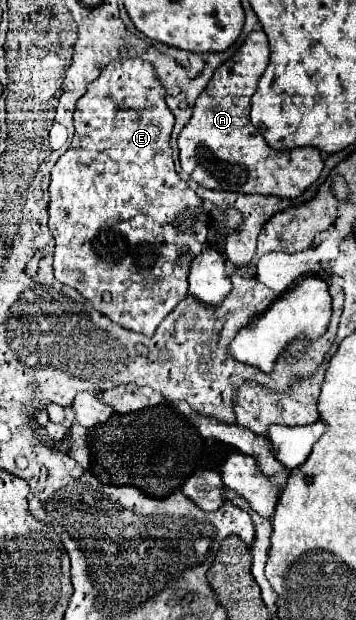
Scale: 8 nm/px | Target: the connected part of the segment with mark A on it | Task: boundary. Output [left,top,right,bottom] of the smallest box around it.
[178,30,324,198]

